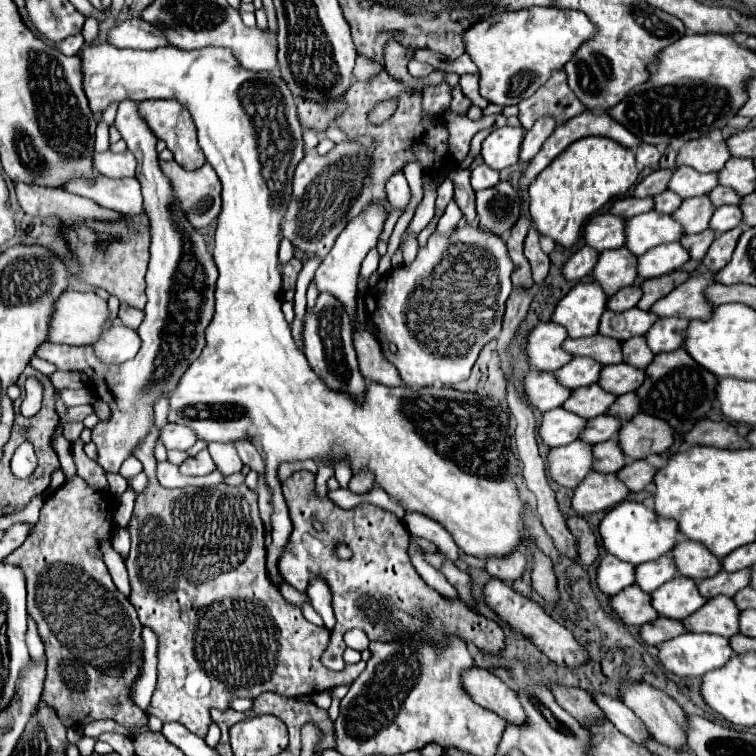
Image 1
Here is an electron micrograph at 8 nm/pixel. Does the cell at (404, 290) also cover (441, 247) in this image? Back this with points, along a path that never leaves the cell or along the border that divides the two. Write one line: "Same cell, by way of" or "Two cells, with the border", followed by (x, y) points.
Same cell, by way of (410, 281)

